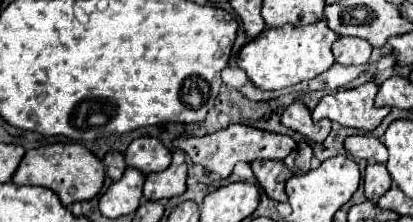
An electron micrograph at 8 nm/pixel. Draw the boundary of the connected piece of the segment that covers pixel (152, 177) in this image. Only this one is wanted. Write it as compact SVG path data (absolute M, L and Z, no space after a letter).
M171 164L161 172L153 172L145 176L143 184L143 198L145 200L167 200L185 192L185 178L187 166L185 164Z

